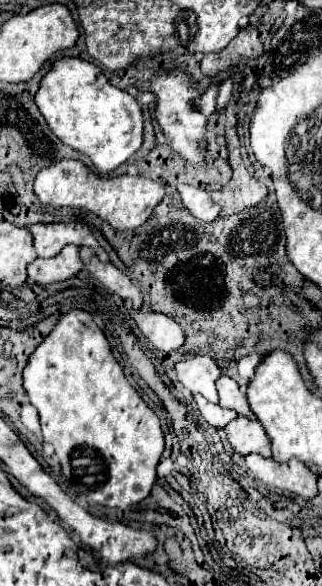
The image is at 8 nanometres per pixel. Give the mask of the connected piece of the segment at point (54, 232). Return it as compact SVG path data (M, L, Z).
M57 222L57 224L31 224L27 226L33 236L33 246L39 258L55 256L63 246L89 246L99 256L101 262L107 262L105 250L97 244L93 232L81 222Z

